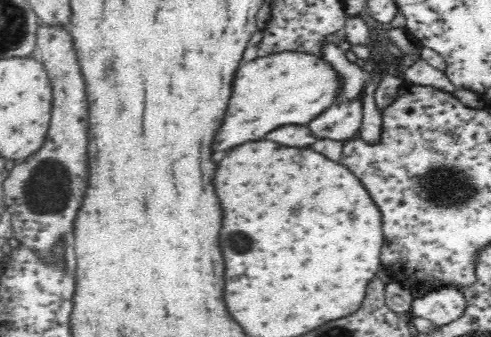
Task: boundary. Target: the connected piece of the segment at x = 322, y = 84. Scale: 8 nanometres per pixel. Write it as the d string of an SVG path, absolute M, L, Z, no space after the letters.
M271 52L271 55L260 55L253 61L241 63L233 83L235 99L229 101L221 135L217 135L217 151L231 149L243 141L257 141L279 125L307 125L313 117L339 103L341 87L343 80L339 70L315 52Z

